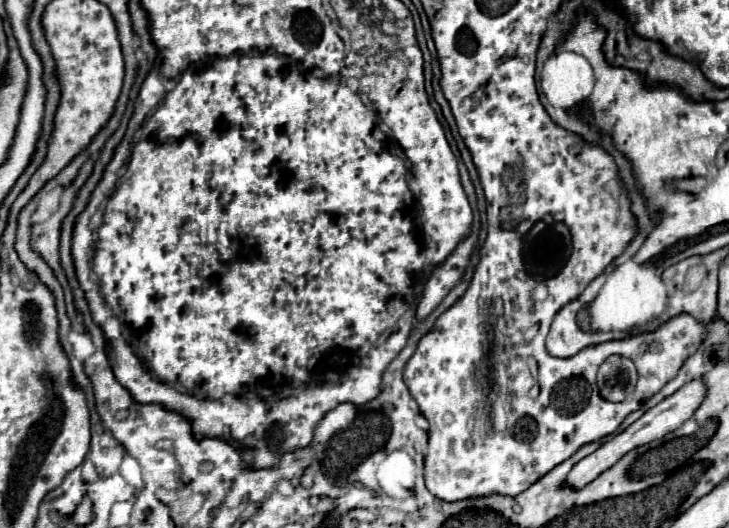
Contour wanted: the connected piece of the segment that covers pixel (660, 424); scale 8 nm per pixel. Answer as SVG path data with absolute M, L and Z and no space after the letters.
M692 380L692 382L684 384L676 394L668 396L666 400L662 400L660 404L656 404L654 408L650 408L648 412L644 412L644 416L642 416L640 420L636 420L636 422L634 422L632 426L628 426L624 432L616 434L610 442L606 442L604 446L600 446L594 454L590 454L590 456L586 456L584 460L580 460L580 462L570 470L568 482L572 482L572 488L582 488L582 486L586 486L588 482L592 482L598 474L602 474L604 470L608 470L610 466L614 466L614 464L616 464L624 454L628 454L630 450L634 450L634 448L638 448L638 446L644 446L644 444L648 444L648 442L652 442L652 440L658 440L658 438L662 438L664 434L676 430L684 420L688 420L688 418L694 414L694 410L700 406L702 398L704 398L704 384L702 384L702 380Z

